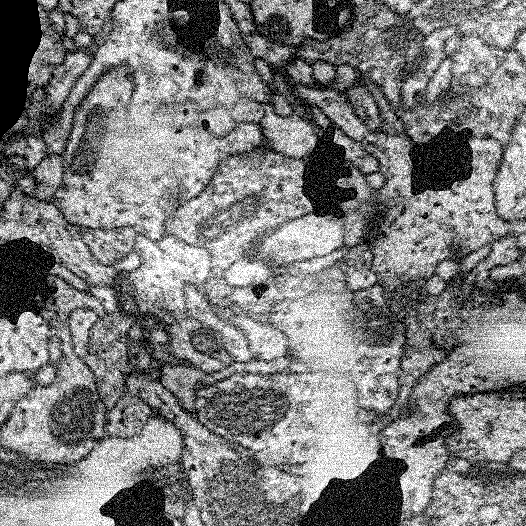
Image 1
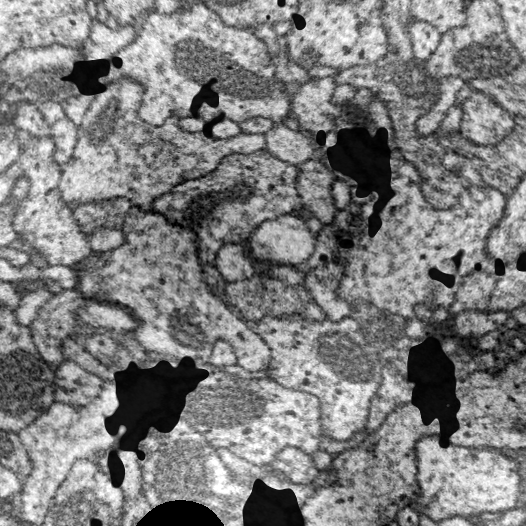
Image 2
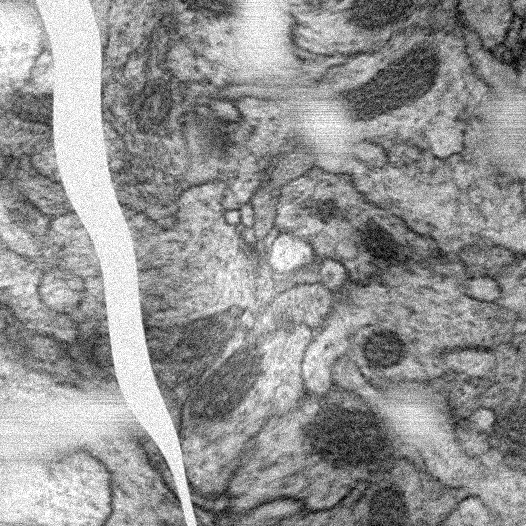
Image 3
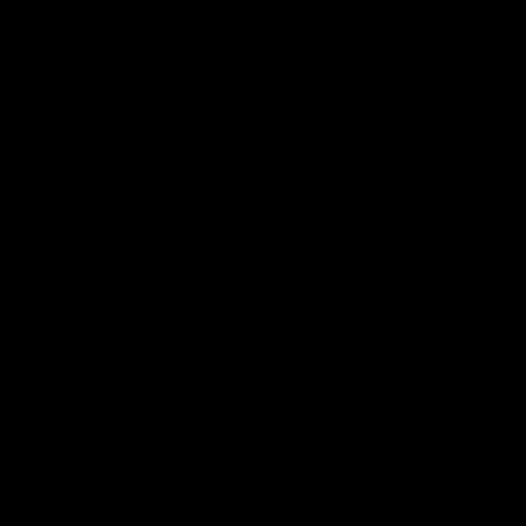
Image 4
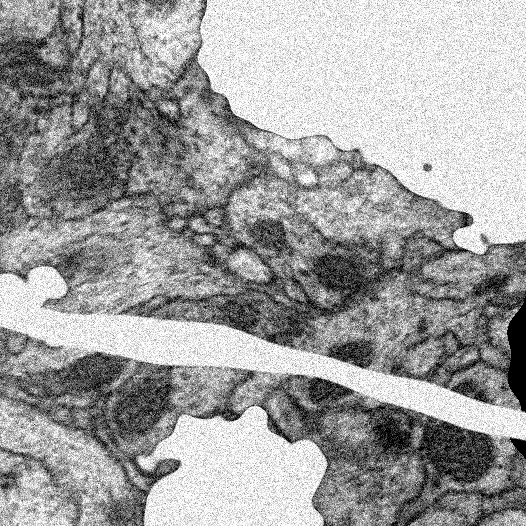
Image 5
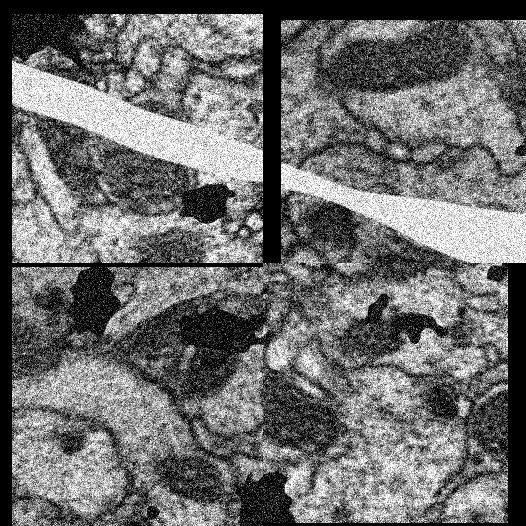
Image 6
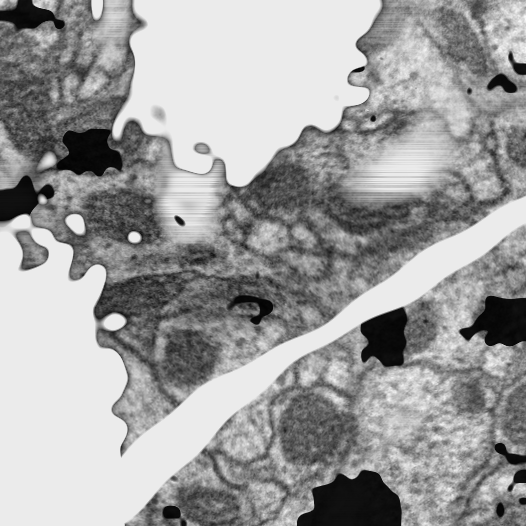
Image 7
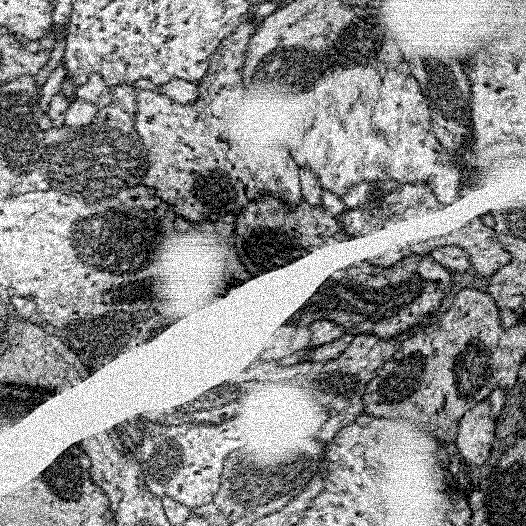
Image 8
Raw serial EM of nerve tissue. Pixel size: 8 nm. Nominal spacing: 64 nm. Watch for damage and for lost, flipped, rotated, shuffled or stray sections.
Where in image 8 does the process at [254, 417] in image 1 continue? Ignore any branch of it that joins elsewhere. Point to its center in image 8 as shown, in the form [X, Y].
[263, 472]

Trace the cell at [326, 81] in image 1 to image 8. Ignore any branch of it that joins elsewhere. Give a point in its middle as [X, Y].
[180, 92]

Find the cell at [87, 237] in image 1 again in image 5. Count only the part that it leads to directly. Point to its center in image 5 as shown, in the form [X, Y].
[419, 249]

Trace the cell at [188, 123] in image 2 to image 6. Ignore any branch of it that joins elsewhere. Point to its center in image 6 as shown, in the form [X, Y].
[427, 153]

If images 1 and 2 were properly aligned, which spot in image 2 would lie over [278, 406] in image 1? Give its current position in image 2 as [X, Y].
[243, 408]

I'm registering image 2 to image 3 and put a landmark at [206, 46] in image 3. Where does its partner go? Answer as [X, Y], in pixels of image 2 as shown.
[352, 34]

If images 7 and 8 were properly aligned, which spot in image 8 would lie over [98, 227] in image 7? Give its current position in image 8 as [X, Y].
[83, 254]

